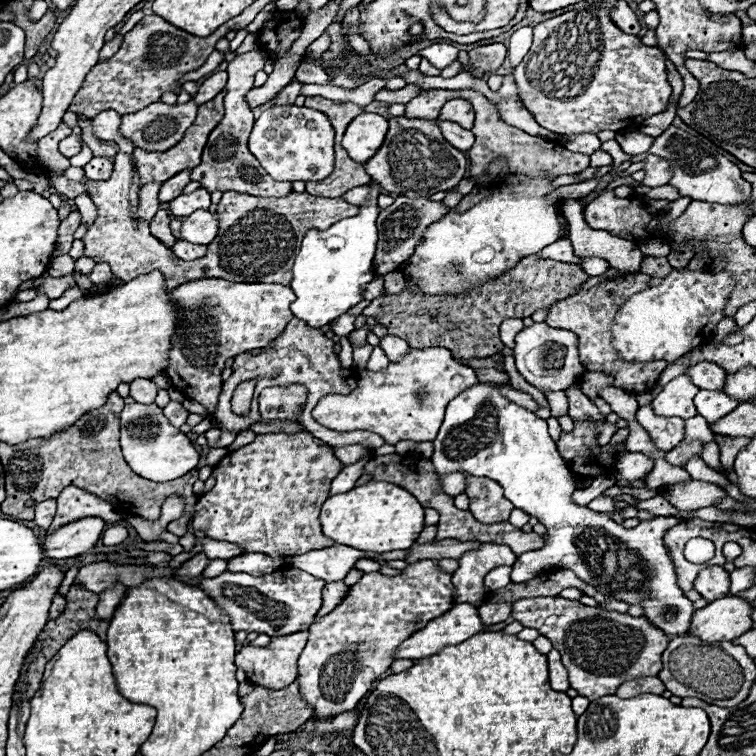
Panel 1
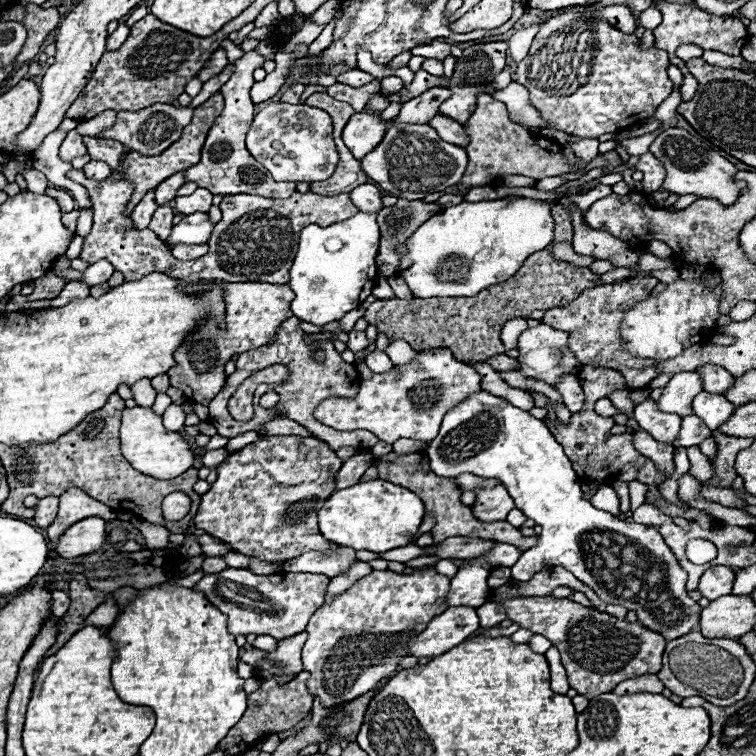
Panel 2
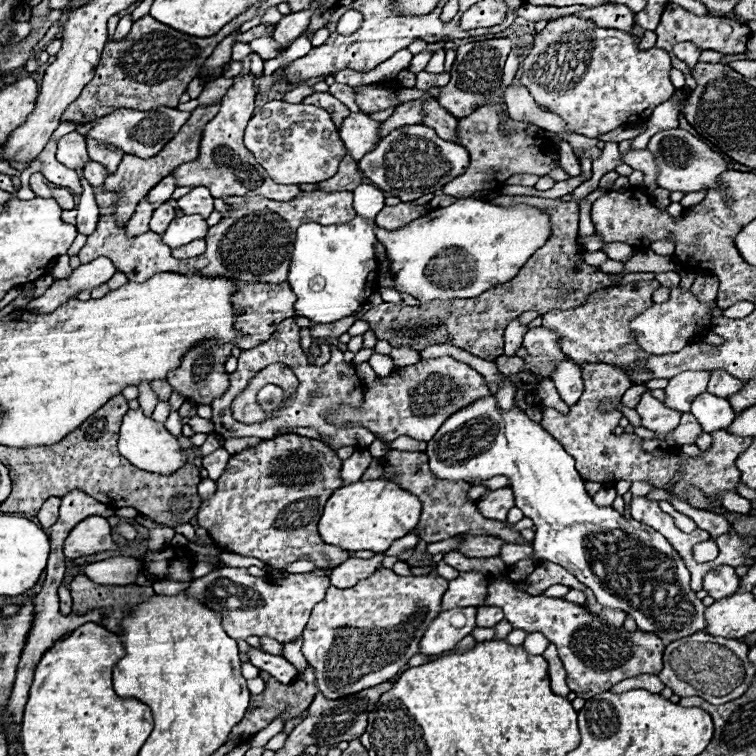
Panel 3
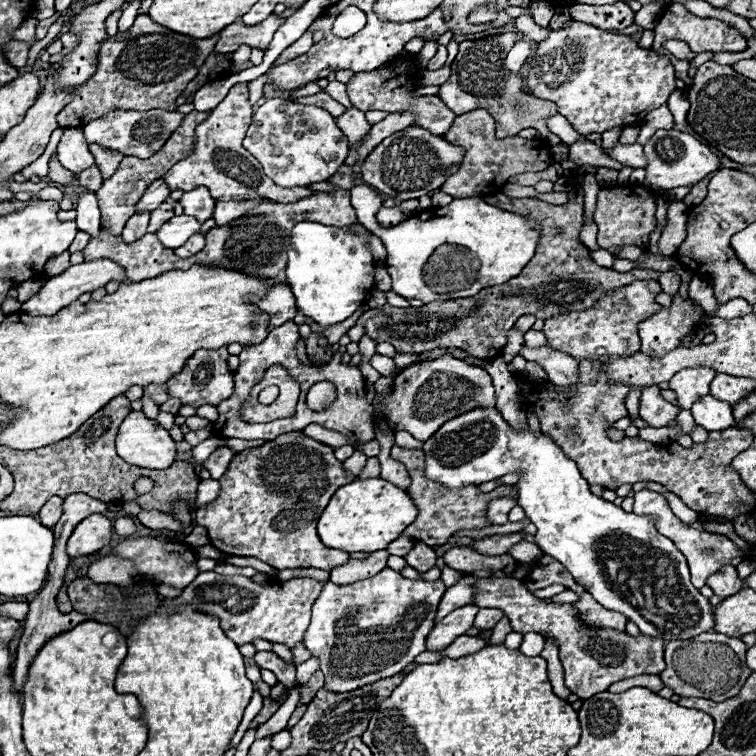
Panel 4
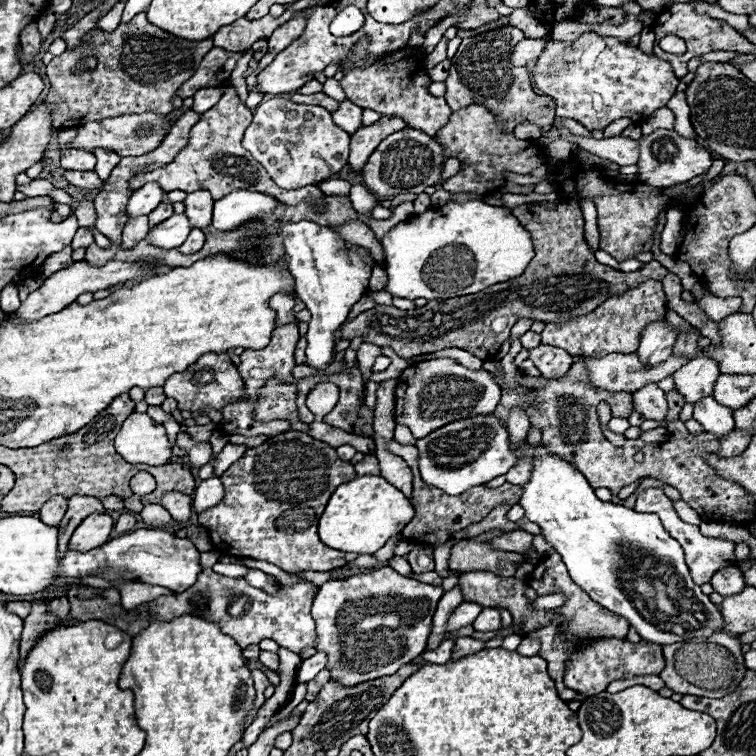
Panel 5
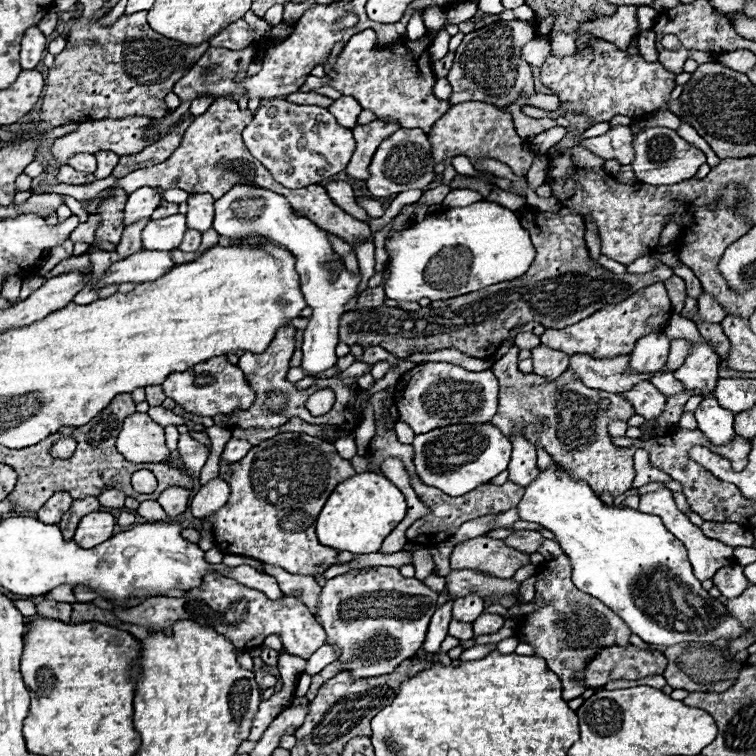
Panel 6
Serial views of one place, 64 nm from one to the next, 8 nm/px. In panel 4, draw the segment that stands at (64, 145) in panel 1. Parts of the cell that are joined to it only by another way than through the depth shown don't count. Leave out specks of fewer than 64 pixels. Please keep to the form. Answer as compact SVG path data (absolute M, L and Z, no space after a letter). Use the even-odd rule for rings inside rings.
M70 128L62 134L56 156L60 164L72 172L82 172L94 164L94 156L88 152L88 144L84 144L80 128Z

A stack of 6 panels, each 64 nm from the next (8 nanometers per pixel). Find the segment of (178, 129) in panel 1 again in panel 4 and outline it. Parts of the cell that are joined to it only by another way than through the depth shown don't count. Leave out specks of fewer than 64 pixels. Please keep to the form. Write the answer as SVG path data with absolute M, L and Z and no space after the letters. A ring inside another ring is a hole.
M110 112L108 116L102 116L100 120L92 120L92 124L86 124L82 128L84 138L88 144L100 144L104 148L112 148L122 152L124 156L138 156L148 158L156 154L168 136L178 128L178 124L184 120L182 112Z

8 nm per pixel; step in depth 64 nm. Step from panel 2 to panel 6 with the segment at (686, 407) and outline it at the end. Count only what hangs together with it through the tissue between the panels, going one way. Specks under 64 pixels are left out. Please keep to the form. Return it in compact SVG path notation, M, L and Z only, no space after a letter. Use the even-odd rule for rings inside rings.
M710 342L694 344L686 362L674 372L684 384L684 390L694 390L694 396L706 396L716 388L720 358Z

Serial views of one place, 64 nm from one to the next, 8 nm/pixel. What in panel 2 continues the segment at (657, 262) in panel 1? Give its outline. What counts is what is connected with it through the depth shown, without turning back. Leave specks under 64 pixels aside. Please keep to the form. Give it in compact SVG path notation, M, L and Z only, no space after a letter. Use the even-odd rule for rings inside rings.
M664 268L664 270L650 270L648 274L650 274L650 276L654 276L654 278L658 278L660 282L668 284L668 282L676 280L676 276L678 276L678 270L674 270L674 268Z

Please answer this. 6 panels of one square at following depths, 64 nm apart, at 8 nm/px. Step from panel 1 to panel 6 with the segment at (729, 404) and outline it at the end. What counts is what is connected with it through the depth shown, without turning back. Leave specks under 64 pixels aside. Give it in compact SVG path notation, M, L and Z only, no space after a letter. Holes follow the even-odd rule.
M704 398L696 408L698 428L716 446L724 446L734 438L734 414L722 408L716 398Z

